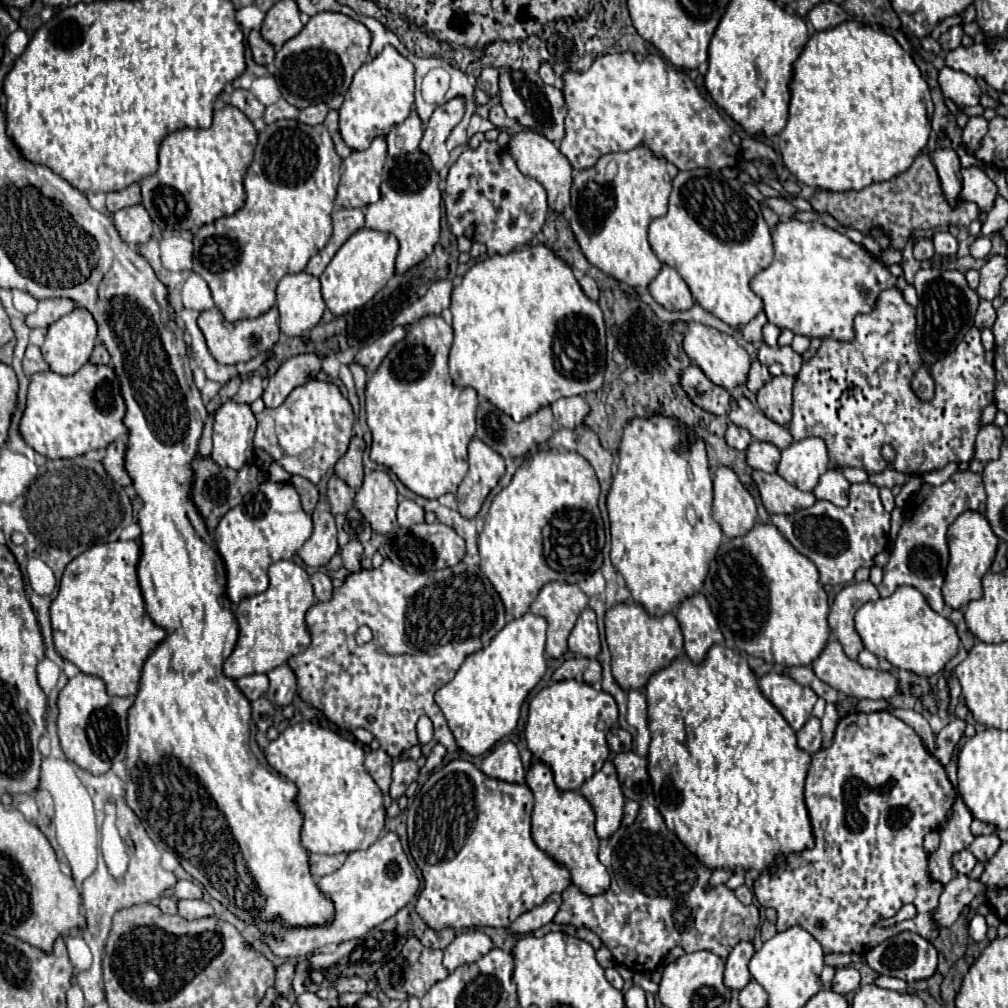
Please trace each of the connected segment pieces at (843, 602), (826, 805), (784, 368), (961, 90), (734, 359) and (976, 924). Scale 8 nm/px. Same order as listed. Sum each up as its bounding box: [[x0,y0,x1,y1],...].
[[829,582,879,660],[753,712,955,954],[759,342,803,376],[939,68,981,106],[683,320,751,390],[969,916,987,942]]

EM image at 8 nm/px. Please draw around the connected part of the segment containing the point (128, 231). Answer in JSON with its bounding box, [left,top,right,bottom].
[113,204,153,246]

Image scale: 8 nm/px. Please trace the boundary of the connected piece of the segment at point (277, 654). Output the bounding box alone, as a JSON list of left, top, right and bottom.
[223,560,315,680]

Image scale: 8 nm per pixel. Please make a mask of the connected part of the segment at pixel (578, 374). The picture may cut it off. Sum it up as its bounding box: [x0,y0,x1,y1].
[449,244,605,422]

